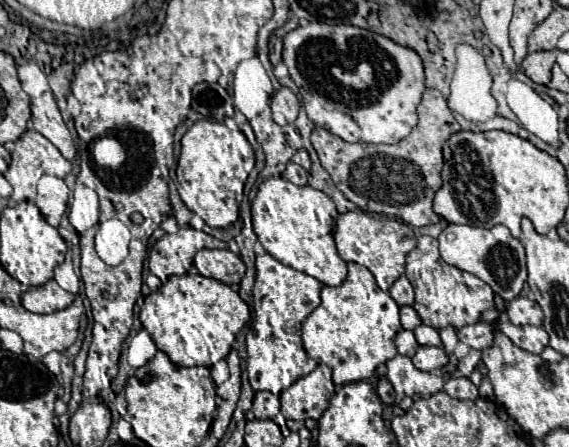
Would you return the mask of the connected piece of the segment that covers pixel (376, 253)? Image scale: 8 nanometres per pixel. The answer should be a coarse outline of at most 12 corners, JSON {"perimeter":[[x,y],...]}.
{"perimeter":[[343,213],[333,237],[341,259],[367,267],[383,291],[417,247],[409,225]]}

